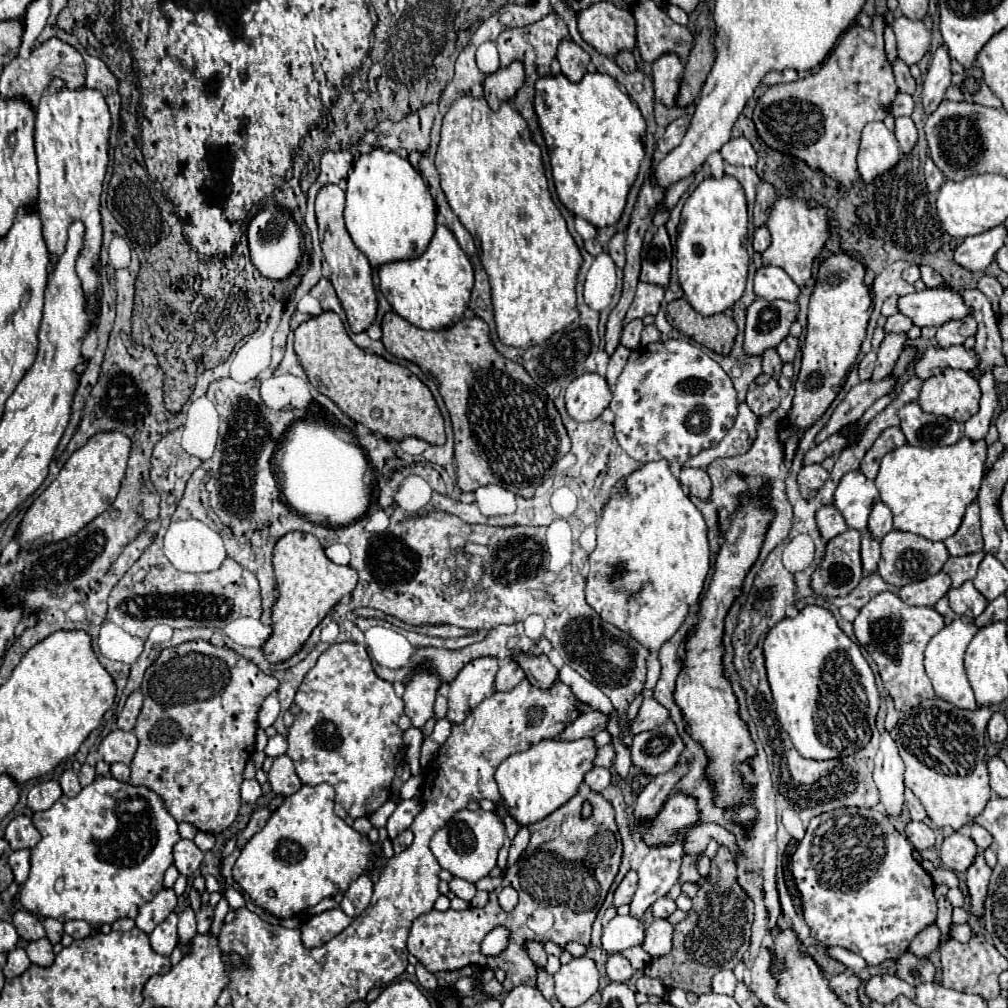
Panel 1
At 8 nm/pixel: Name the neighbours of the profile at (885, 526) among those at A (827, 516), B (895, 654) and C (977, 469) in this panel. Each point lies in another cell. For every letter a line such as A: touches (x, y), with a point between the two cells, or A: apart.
A: apart
B: apart
C: touches (890, 510)

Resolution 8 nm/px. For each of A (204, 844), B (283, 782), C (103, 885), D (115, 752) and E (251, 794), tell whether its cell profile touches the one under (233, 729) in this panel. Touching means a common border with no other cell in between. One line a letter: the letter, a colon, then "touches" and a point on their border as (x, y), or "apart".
A: touches (208, 832)
B: apart
C: touches (158, 796)
D: touches (137, 746)
E: touches (240, 793)

